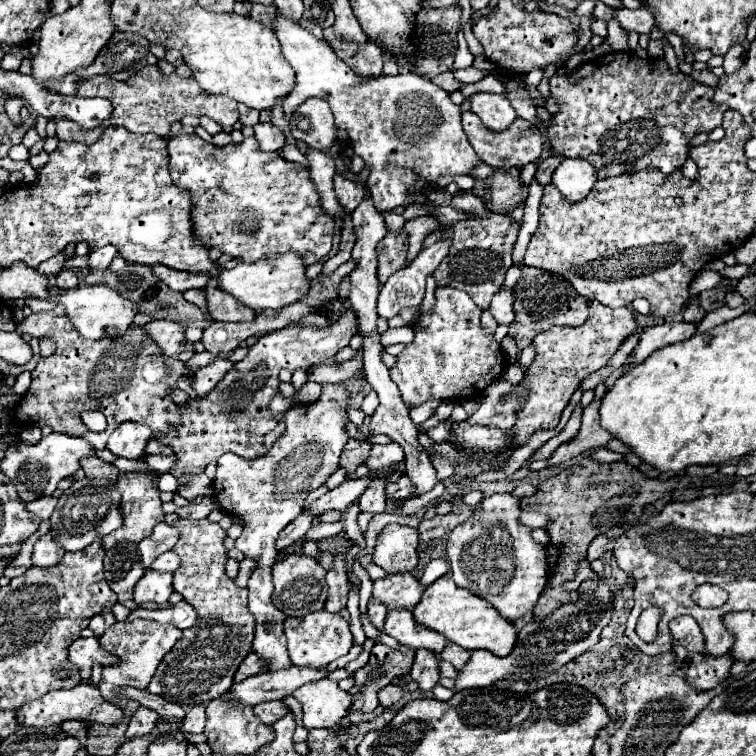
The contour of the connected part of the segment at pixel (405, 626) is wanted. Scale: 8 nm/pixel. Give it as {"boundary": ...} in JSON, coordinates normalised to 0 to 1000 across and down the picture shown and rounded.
{"boundary":[[[537,804],[513,807],[508,836],[524,844],[529,852],[545,857],[566,857],[571,862],[585,862],[585,857],[590,854],[590,844],[582,836],[553,825],[545,807]]]}

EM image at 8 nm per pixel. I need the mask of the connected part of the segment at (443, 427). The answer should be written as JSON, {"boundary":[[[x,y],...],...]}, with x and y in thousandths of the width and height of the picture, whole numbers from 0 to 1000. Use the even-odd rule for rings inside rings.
{"boundary":[[[589,556],[582,558],[577,565],[562,567],[557,563],[553,563],[553,571],[563,573],[567,579],[574,585],[583,585],[591,582],[595,578],[595,557]]]}

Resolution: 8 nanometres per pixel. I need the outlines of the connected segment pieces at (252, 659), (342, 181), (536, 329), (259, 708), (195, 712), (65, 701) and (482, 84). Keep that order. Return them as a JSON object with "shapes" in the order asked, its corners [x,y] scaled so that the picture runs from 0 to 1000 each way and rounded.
{"shapes":[[[[331,862],[331,865],[323,870],[323,876],[317,878],[310,899],[312,899],[312,902],[320,902],[320,899],[325,899],[325,897],[331,897],[331,894],[336,894],[336,892],[352,889],[352,886],[354,886],[354,876],[347,873],[339,862]]],[[[450,228],[442,233],[442,249],[444,249],[447,267],[458,275],[458,280],[466,280],[476,270],[476,265],[481,265],[484,259],[484,251],[479,243],[458,235]]],[[[690,352],[690,368],[685,370],[683,386],[683,423],[675,431],[675,444],[683,447],[685,463],[696,460],[709,442],[722,439],[728,431],[767,431],[778,421],[778,397],[767,392],[759,378],[746,368],[725,357]]],[[[349,929],[349,931],[339,931],[336,942],[349,958],[362,958],[365,952],[381,944],[381,934],[376,929]]],[[[259,931],[246,942],[246,952],[243,952],[243,971],[246,968],[270,968],[270,955],[272,955],[272,934],[270,931]]],[[[108,902],[93,913],[63,915],[61,921],[34,929],[21,939],[24,960],[56,963],[56,960],[66,960],[66,958],[82,958],[87,952],[116,952],[116,955],[132,955],[132,958],[151,958],[151,955],[159,955],[159,937],[135,926],[127,907]]],[[[651,98],[643,99],[635,108],[628,111],[614,111],[611,124],[619,130],[624,122],[669,124],[667,111]]]]}

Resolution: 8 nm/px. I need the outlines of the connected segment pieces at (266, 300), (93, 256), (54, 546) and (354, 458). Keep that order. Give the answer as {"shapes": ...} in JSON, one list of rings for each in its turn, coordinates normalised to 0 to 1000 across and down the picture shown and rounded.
{"shapes":[[[[378,333],[373,339],[357,339],[352,344],[341,344],[336,349],[317,347],[307,357],[291,357],[288,362],[288,381],[307,389],[312,397],[317,397],[323,405],[331,405],[336,410],[370,410],[392,397],[397,397],[410,384],[410,370],[405,368],[405,352],[397,336]]],[[[138,325],[119,333],[119,357],[140,357],[146,347],[156,339],[156,331],[151,325]]],[[[63,704],[58,709],[53,709],[53,714],[45,720],[45,733],[42,733],[42,743],[45,749],[53,751],[66,751],[69,746],[77,746],[79,738],[85,735],[85,725],[71,714],[74,704]]],[[[463,579],[455,590],[455,598],[452,598],[452,611],[450,616],[460,622],[460,627],[466,627],[476,614],[479,608],[489,601],[489,585],[487,582],[468,582]]]]}

